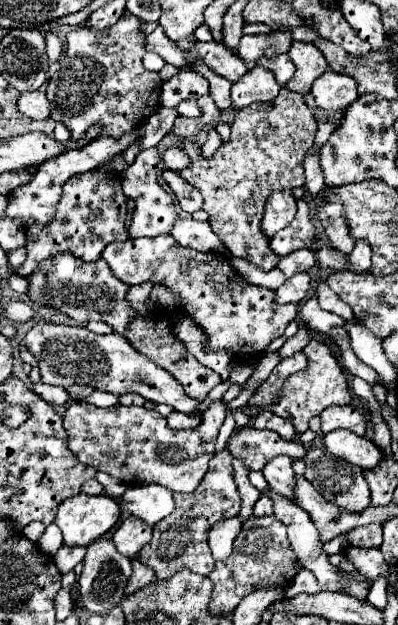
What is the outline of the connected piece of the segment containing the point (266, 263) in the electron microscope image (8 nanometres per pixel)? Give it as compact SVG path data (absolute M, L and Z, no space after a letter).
M282 88L280 94L266 104L250 104L236 112L232 122L232 136L224 142L212 158L202 158L198 144L182 142L178 144L192 160L188 168L180 174L194 184L202 196L202 210L208 212L208 222L222 244L242 260L270 272L280 260L270 252L268 240L260 232L260 218L266 198L274 190L304 186L302 160L306 150L312 146L318 124L304 104L298 92Z

